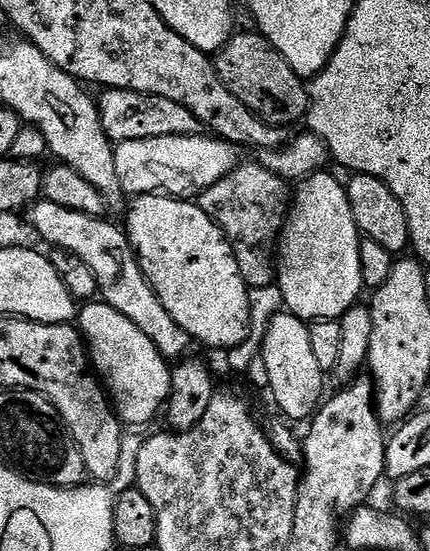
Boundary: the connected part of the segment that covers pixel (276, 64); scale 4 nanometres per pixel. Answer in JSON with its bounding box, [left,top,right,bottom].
[213,32,310,127]

